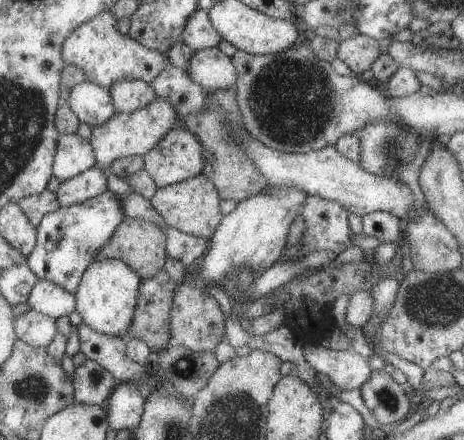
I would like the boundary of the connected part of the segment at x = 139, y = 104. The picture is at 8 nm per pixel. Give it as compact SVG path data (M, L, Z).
M121 80L108 88L116 113L129 113L145 107L156 97L153 88L143 80Z

